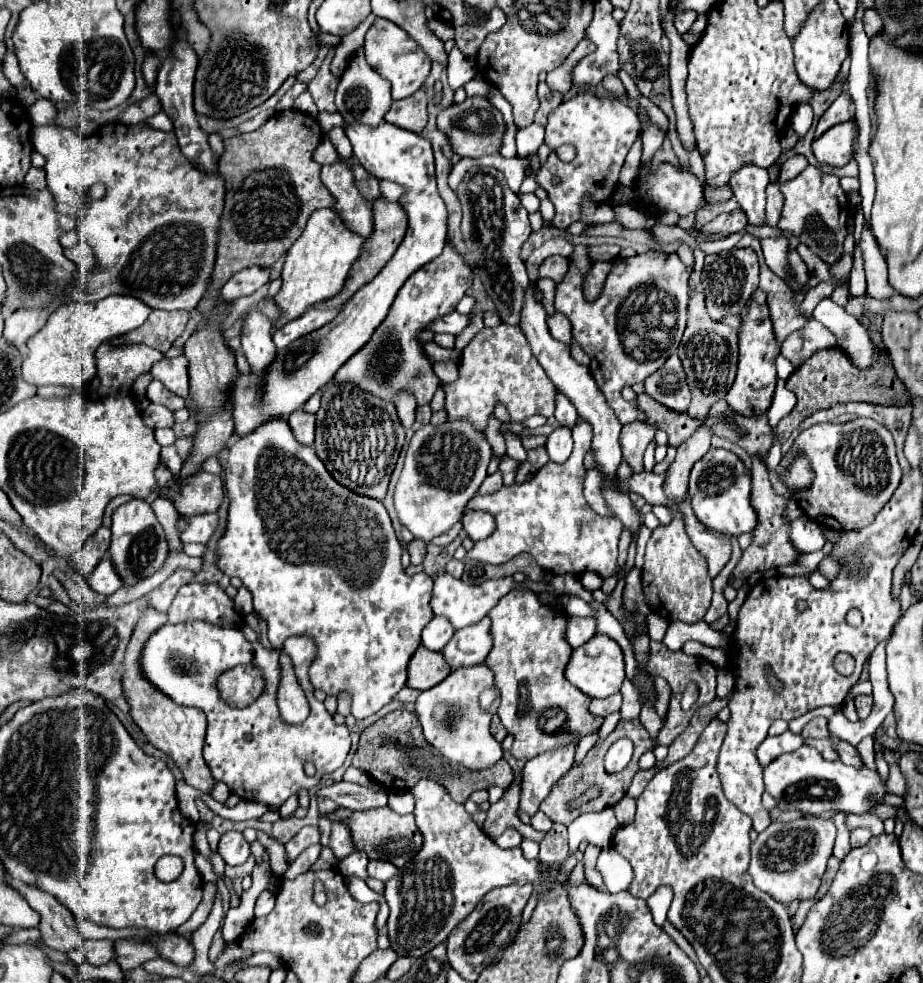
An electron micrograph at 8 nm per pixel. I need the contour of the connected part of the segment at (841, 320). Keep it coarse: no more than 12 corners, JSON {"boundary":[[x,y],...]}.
{"boundary":[[823,299],[813,311],[835,333],[859,369],[871,369],[867,329],[843,307]]}

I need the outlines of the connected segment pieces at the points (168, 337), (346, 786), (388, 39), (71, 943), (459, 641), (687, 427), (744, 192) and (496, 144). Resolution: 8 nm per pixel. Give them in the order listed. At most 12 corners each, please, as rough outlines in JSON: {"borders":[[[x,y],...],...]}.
{"borders":[[[152,310],[143,327],[111,345],[143,343],[165,353],[189,320],[183,310]],[[347,781],[318,790],[353,811],[387,805],[385,789]],[[395,23],[367,31],[367,63],[391,83],[393,99],[413,95],[431,59]],[[37,887],[17,889],[41,915],[43,943],[61,953],[83,945],[67,907]],[[491,619],[459,629],[443,655],[453,669],[483,663]],[[645,393],[637,407],[647,425],[667,433],[679,447],[701,425],[687,413],[669,411]],[[741,167],[731,191],[749,225],[765,225],[769,173]],[[469,97],[437,115],[459,157],[501,149],[503,117]]]}

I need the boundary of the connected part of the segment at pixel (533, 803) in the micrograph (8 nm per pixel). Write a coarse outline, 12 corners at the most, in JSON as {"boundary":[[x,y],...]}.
{"boundary":[[579,739],[527,761],[519,809],[529,815],[571,769]]}

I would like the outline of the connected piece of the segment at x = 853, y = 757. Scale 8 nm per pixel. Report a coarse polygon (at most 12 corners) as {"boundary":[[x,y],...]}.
{"boundary":[[831,739],[839,759],[851,767],[865,767],[859,751],[843,739]]}

